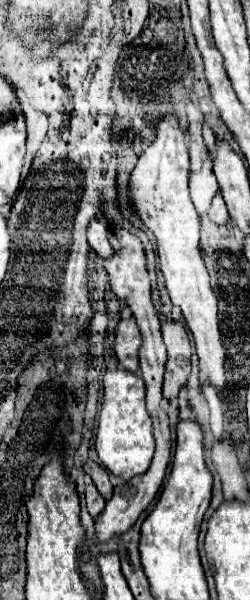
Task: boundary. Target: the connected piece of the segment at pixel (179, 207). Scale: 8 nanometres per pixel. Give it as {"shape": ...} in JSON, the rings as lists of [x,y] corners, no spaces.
{"shape":[[[166,114],[156,124],[154,142],[140,154],[128,178],[128,192],[132,198],[144,198],[142,204],[132,200],[132,212],[140,216],[142,224],[152,232],[158,246],[158,262],[166,280],[172,304],[180,306],[184,320],[194,336],[196,352],[200,356],[200,380],[210,380],[218,390],[226,386],[224,378],[224,346],[218,328],[216,296],[210,290],[208,270],[200,252],[200,220],[188,194],[188,146],[182,128],[174,114]]]}

